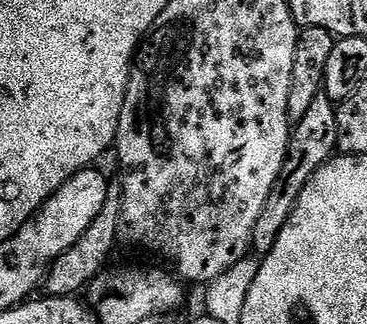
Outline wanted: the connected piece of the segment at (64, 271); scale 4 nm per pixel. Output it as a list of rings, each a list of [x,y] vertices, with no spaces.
[[[114,180],[106,187],[106,199],[104,208],[96,215],[96,220],[86,232],[70,248],[63,251],[61,255],[53,259],[48,273],[44,278],[45,293],[55,298],[68,298],[77,295],[77,290],[82,291],[99,274],[107,269],[106,261],[114,250],[114,245],[119,245],[118,221],[120,220],[120,208],[122,207],[122,184]]]

